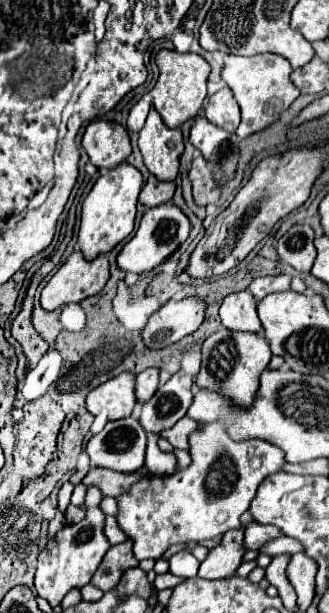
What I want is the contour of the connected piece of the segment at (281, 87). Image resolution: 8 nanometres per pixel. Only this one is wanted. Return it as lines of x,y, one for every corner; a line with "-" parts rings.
259,53
253,57
227,55
221,79
231,87
235,99
241,107
241,125
237,127
237,137
245,139
255,131
265,129
269,123
279,119
279,115
301,95
299,89
289,81
291,65
287,59
275,53

